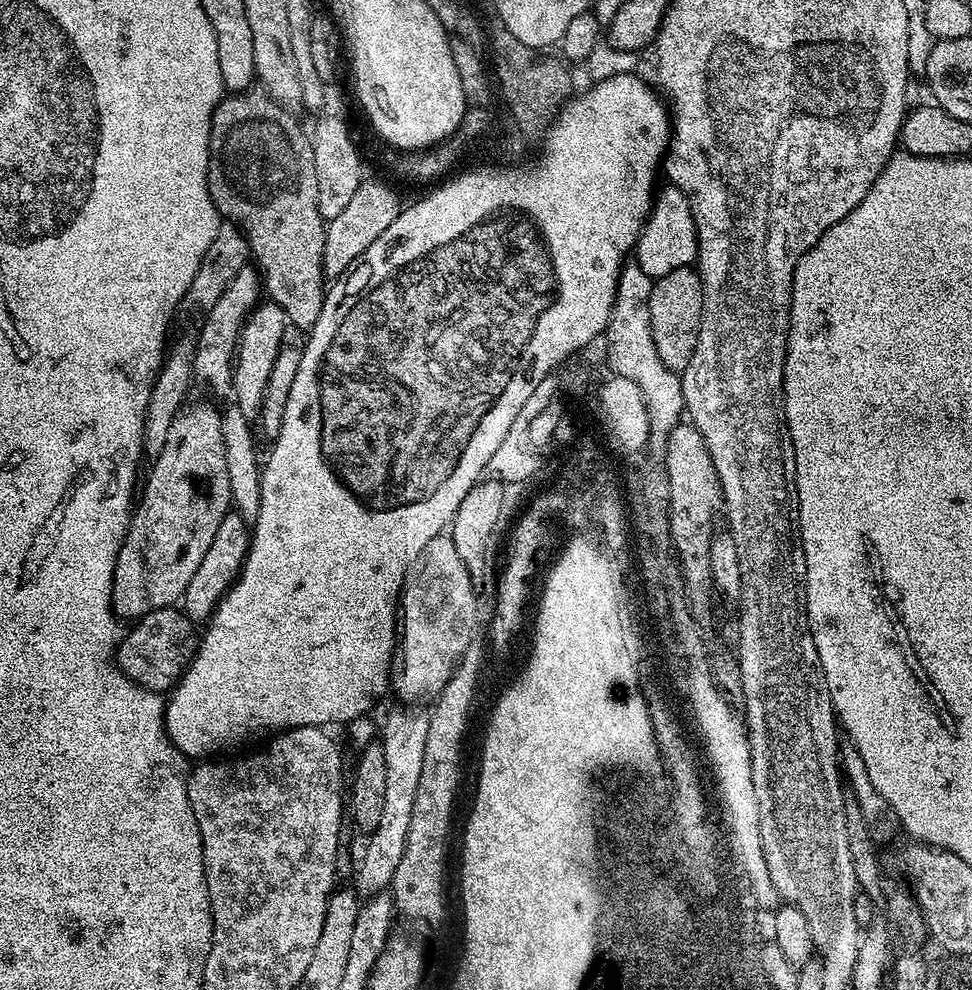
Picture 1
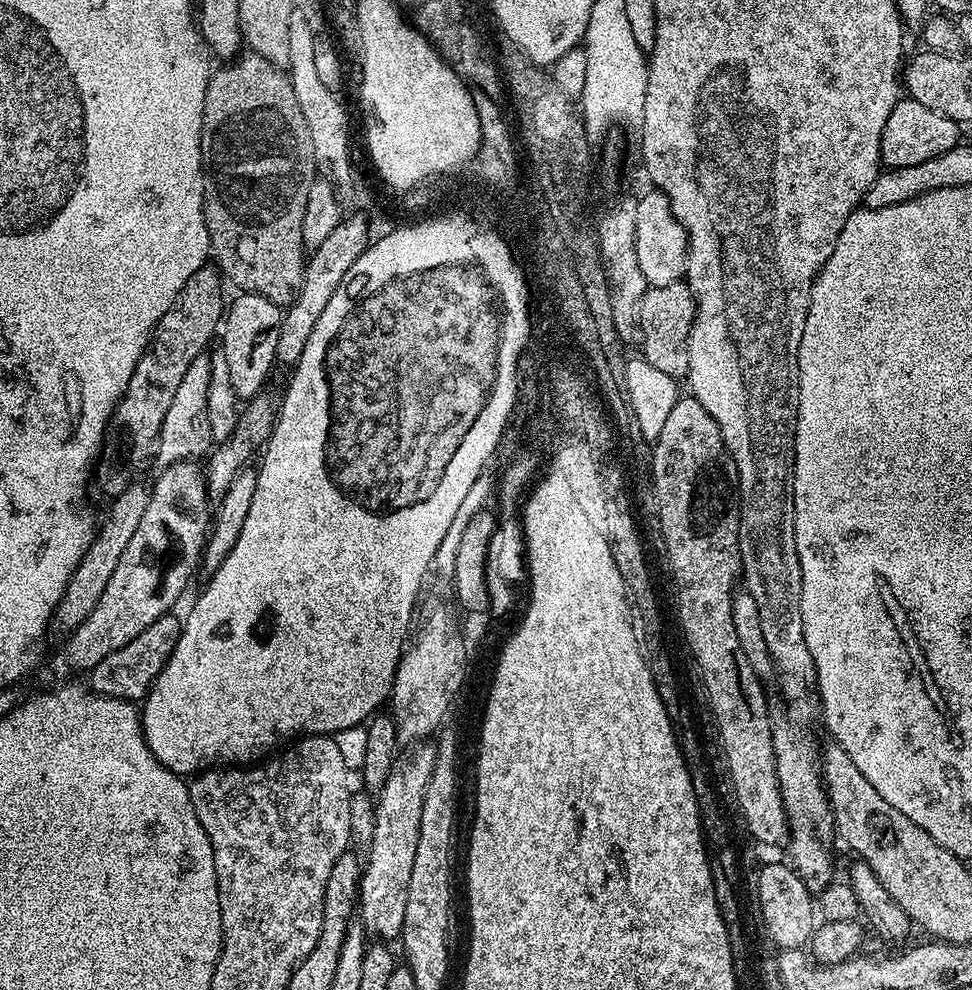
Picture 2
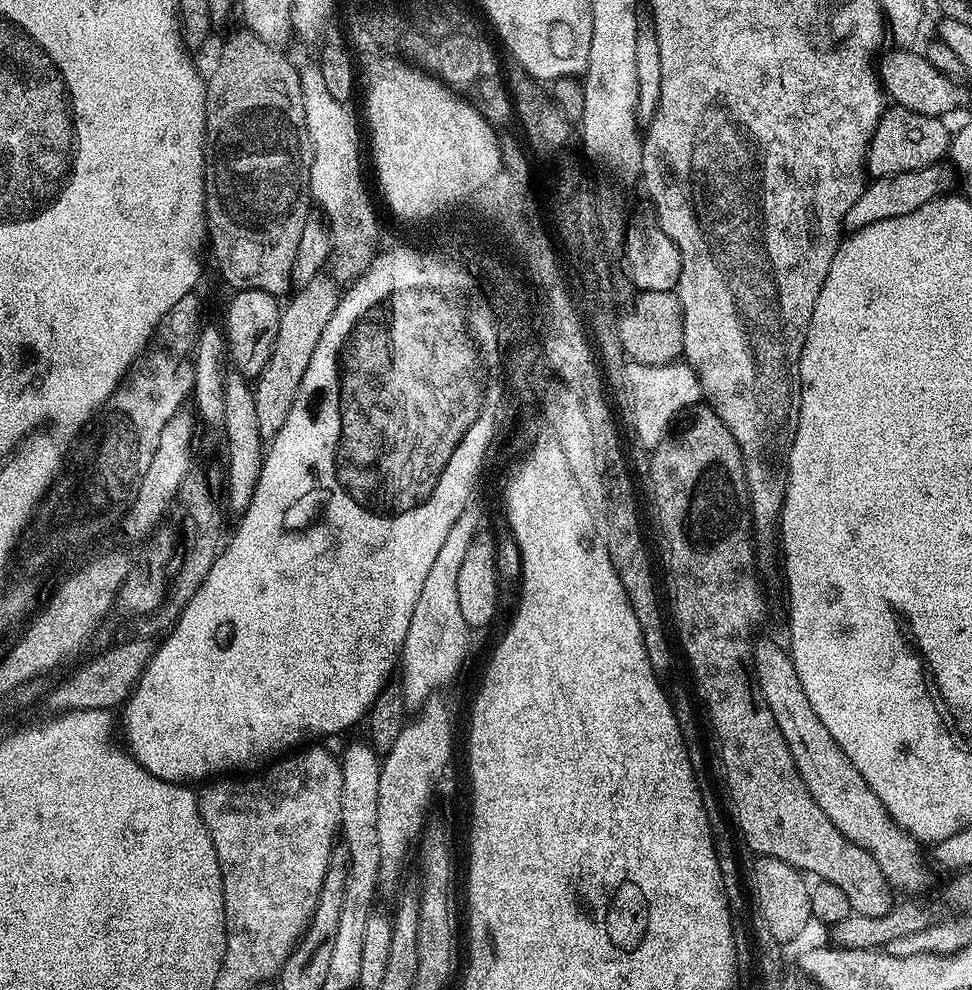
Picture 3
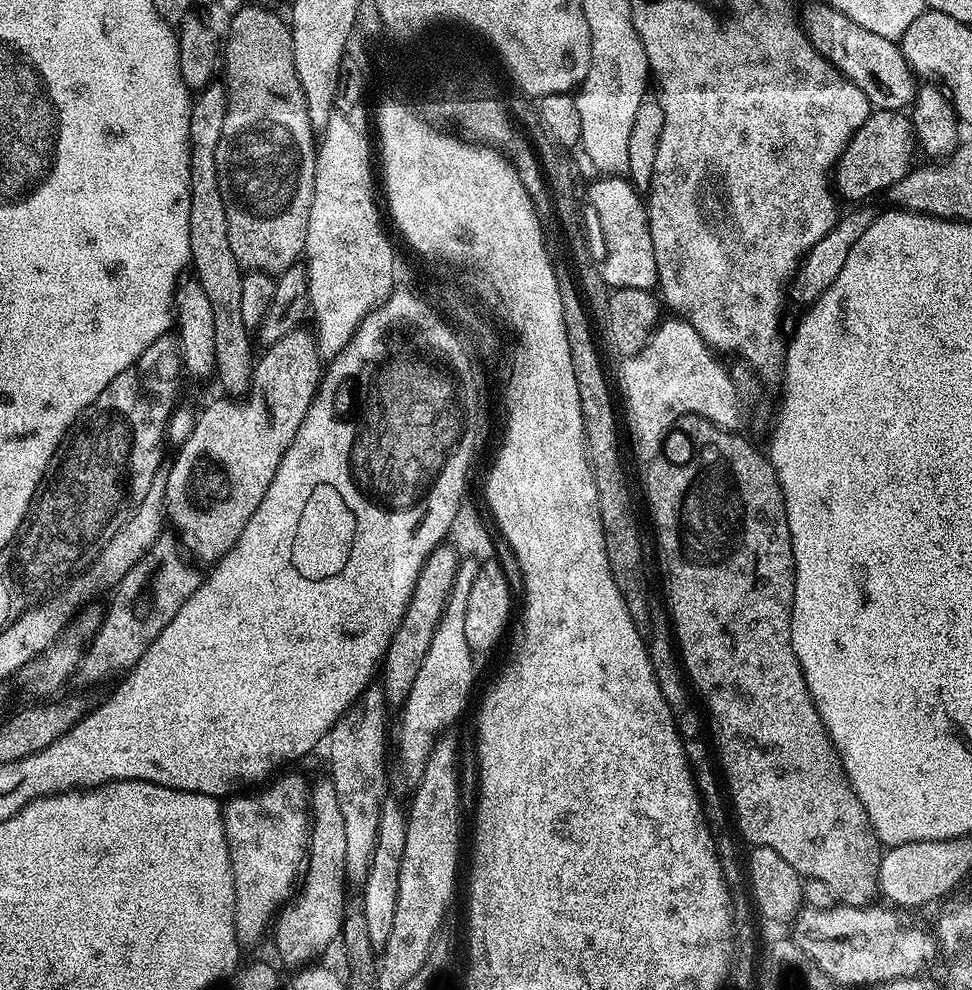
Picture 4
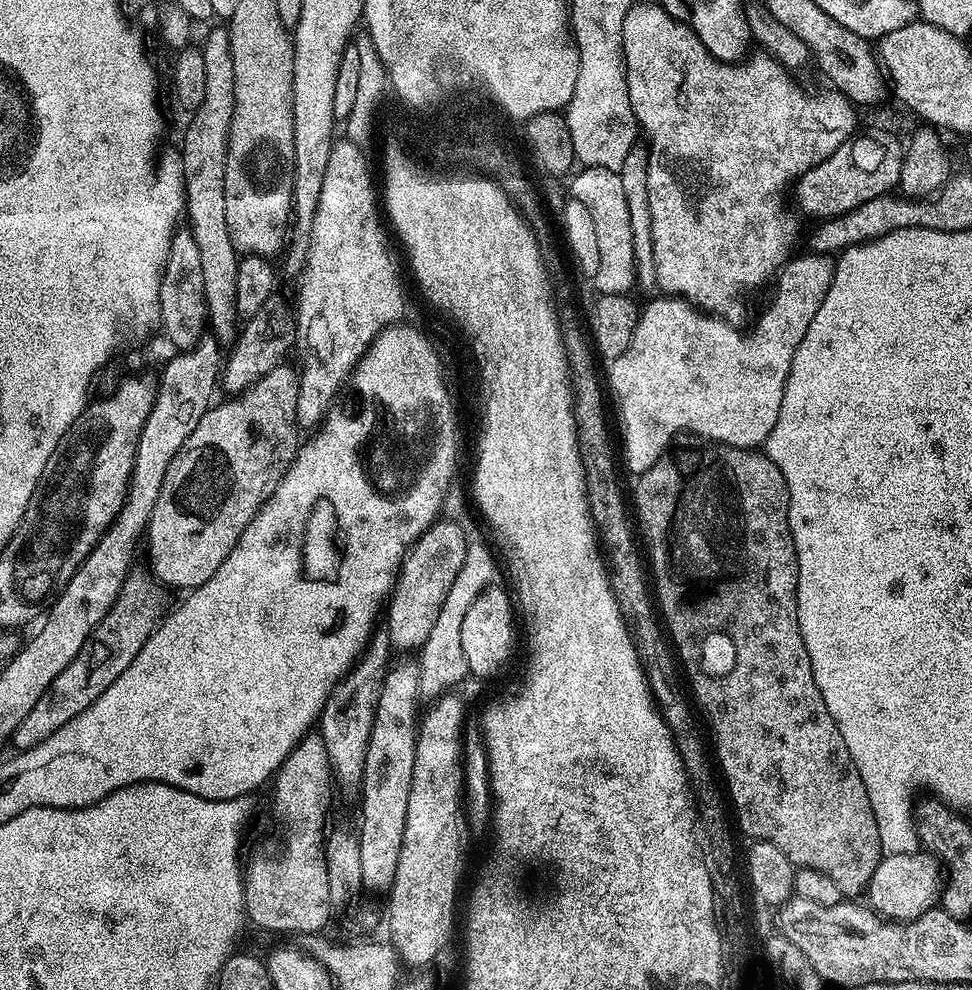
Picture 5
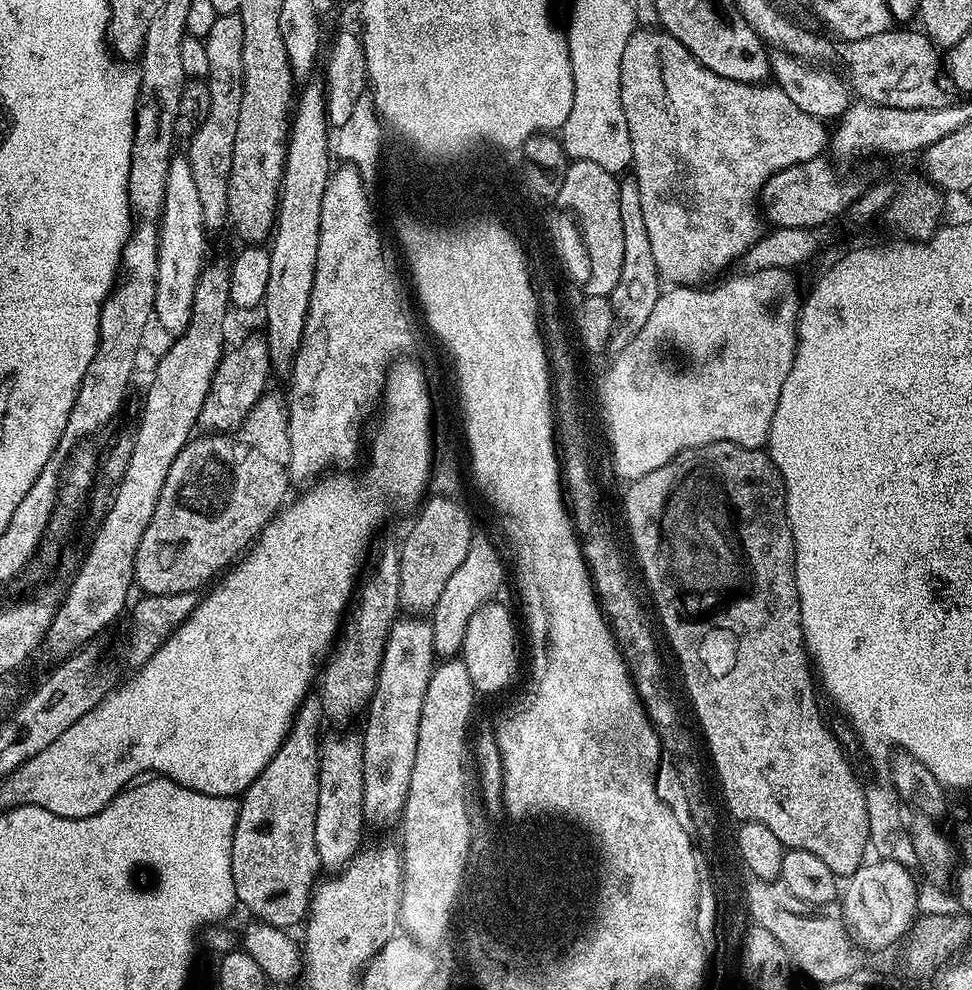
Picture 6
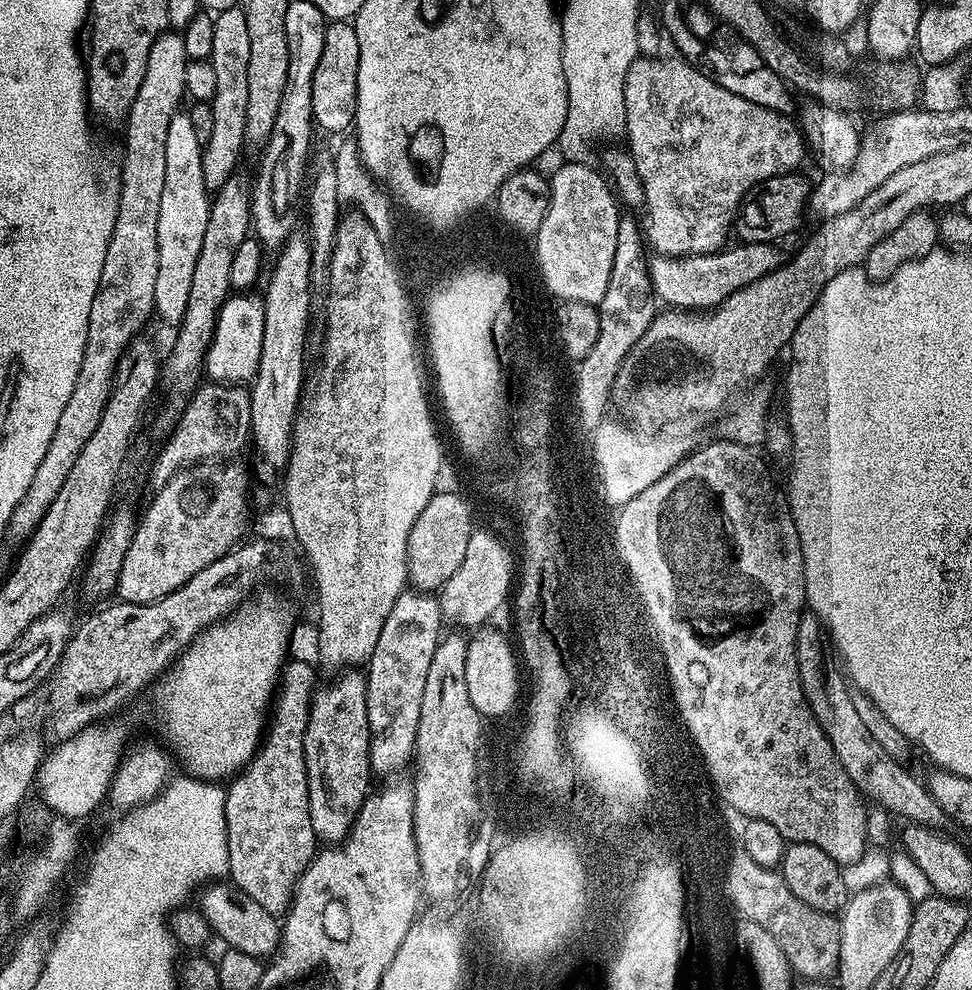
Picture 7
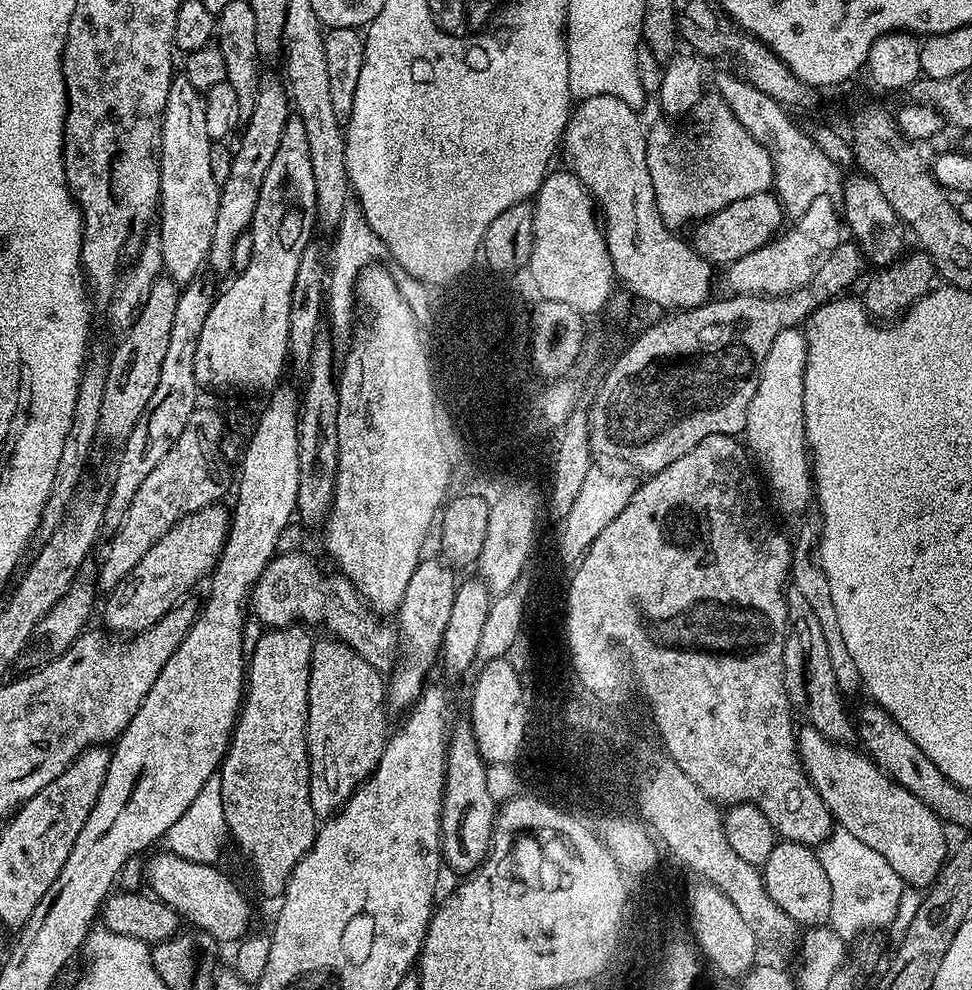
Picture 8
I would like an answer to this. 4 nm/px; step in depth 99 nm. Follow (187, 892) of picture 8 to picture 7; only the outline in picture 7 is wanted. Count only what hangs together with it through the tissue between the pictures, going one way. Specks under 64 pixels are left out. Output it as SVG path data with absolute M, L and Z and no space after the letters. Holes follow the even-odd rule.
M216 882L203 889L199 897L198 911L204 916L217 937L225 940L227 947L233 952L250 954L263 961L276 955L280 947L282 924L277 917L271 916L254 898L246 893L229 886L224 882ZM228 887L228 888L227 888ZM205 891L205 892L204 892ZM204 892L204 897L203 896Z

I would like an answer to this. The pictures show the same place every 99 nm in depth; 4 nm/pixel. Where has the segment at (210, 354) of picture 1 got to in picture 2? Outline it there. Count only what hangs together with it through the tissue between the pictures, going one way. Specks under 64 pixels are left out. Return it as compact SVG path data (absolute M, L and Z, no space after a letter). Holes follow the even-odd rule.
M207 355L194 358L190 362L190 370L182 377L178 391L170 402L170 410L166 410L166 418L162 418L160 439L154 448L154 461L157 469L170 469L173 465L191 461L194 457L203 457L213 447L210 434L210 418L206 414L206 394L210 394L211 359Z

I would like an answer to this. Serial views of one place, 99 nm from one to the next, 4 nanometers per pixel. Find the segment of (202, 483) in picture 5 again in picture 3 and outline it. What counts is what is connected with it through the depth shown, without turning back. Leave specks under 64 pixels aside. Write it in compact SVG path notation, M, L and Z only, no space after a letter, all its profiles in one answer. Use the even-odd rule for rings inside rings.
M318 275L314 282L295 291L289 304L281 307L278 338L270 362L266 362L262 374L254 380L261 437L271 438L282 430L282 422L286 422L286 414L290 414L290 406L294 406L298 386L302 386L302 374L306 374L306 366L310 366L310 358L314 358L314 346L318 346L318 338L322 338L322 330L326 330L340 301L341 295L336 292L336 287L337 283L329 275Z

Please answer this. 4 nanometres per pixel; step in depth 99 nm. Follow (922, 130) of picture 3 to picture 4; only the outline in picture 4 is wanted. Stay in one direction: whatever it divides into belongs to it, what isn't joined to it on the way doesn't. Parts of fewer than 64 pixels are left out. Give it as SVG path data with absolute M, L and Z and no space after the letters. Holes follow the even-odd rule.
M885 108L869 111L866 122L852 135L846 150L840 155L834 169L834 188L841 197L852 202L864 202L875 192L887 193L914 167L912 159L918 156L916 130L903 111L891 112Z

